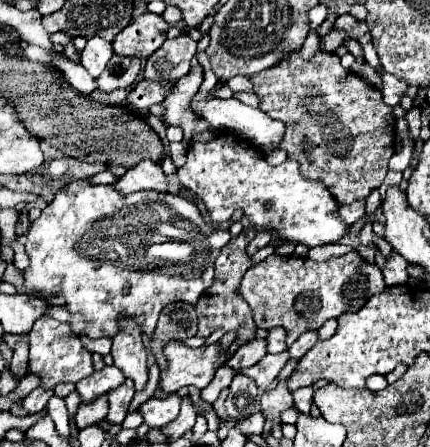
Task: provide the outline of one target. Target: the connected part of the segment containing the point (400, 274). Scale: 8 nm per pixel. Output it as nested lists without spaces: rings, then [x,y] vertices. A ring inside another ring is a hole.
[[[392,250],[392,256],[386,260],[386,264],[384,264],[384,268],[382,268],[384,278],[386,278],[386,284],[388,284],[388,286],[406,284],[406,282],[408,282],[406,266],[408,266],[408,262],[404,262],[404,258],[398,256],[396,250]]]

